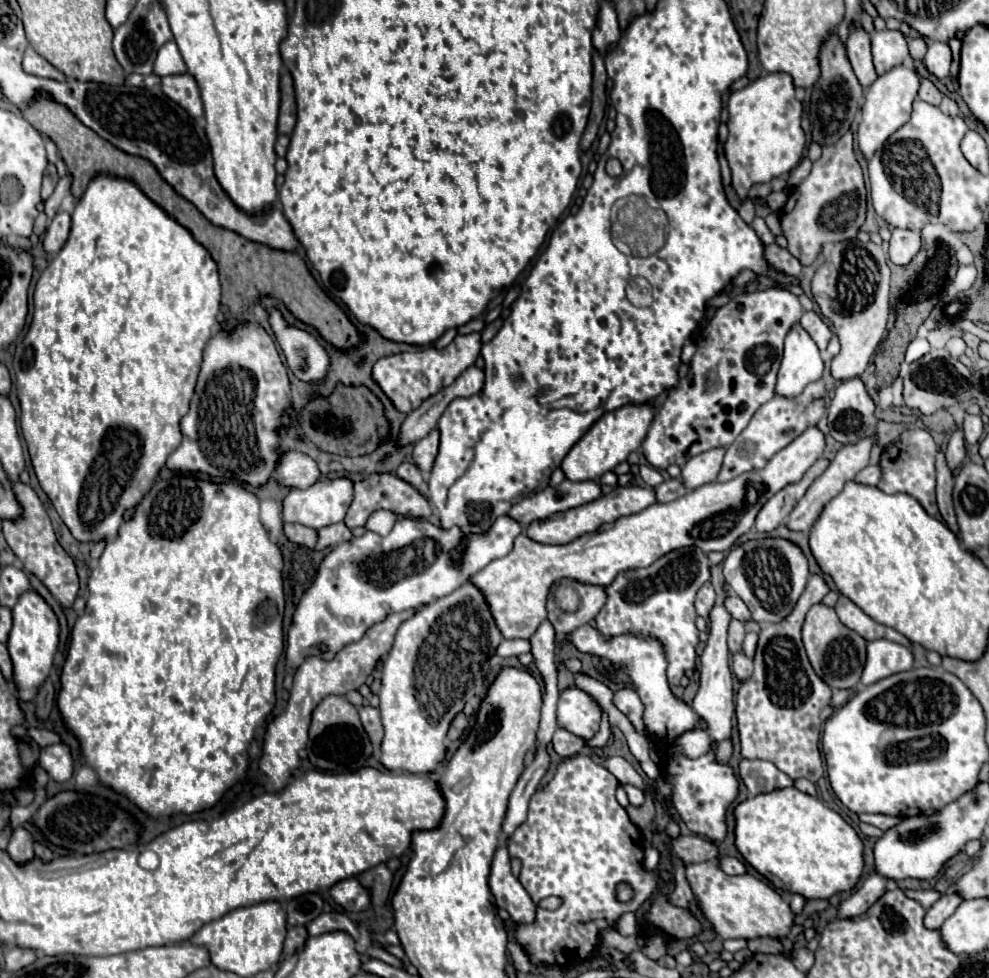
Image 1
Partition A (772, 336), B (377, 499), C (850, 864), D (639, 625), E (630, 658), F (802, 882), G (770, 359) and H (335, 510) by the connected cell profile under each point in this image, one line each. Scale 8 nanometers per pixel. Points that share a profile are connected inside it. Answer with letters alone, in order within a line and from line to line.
A G
B
C F
D
E
H

